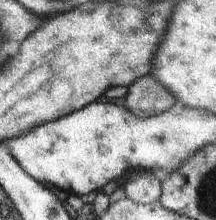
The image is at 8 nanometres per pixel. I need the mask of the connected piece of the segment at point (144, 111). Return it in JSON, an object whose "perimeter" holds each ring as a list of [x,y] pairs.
{"perimeter":[[[148,75],[137,78],[125,94],[123,106],[134,116],[146,118],[154,114],[162,114],[164,110],[177,103],[174,94],[170,94],[154,76]]]}

